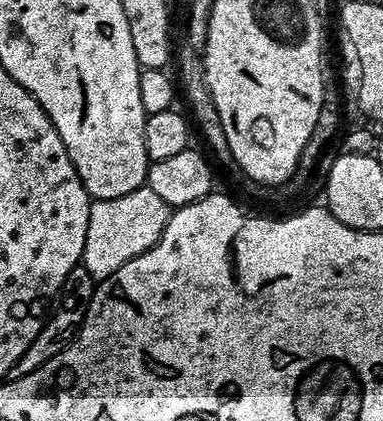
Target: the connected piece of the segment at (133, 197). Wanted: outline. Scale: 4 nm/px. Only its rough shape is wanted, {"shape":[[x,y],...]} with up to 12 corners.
{"shape":[[143,185],[93,199],[81,263],[95,281],[161,240],[167,201]]}

